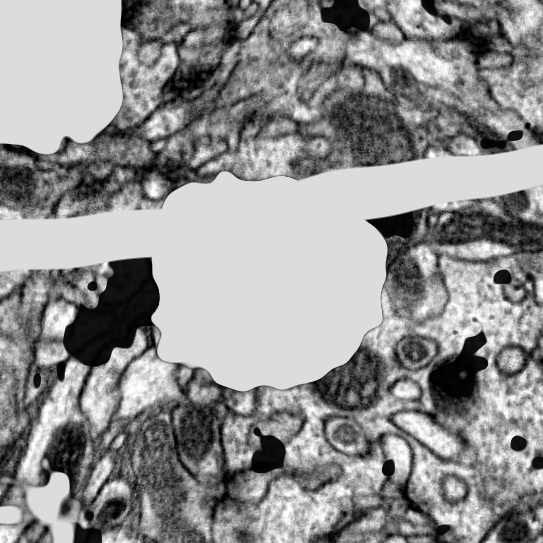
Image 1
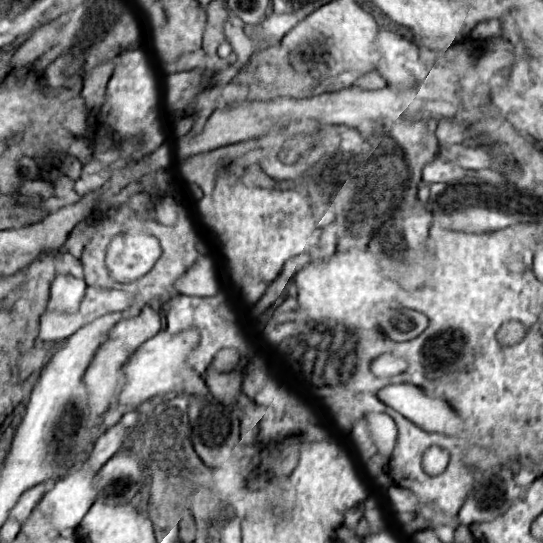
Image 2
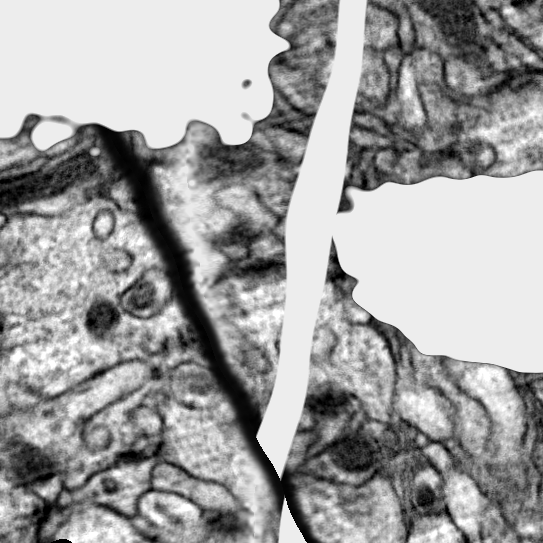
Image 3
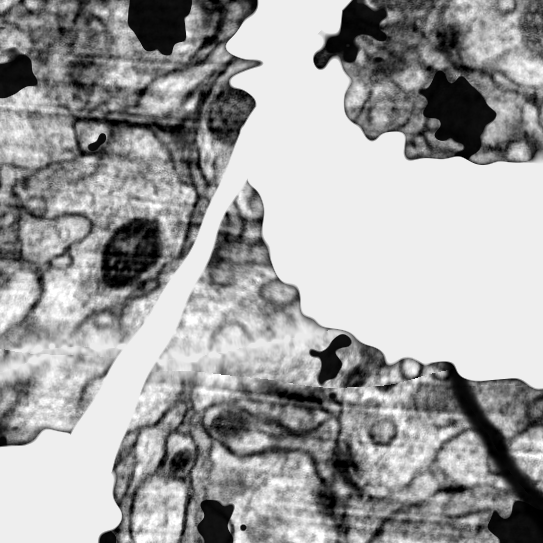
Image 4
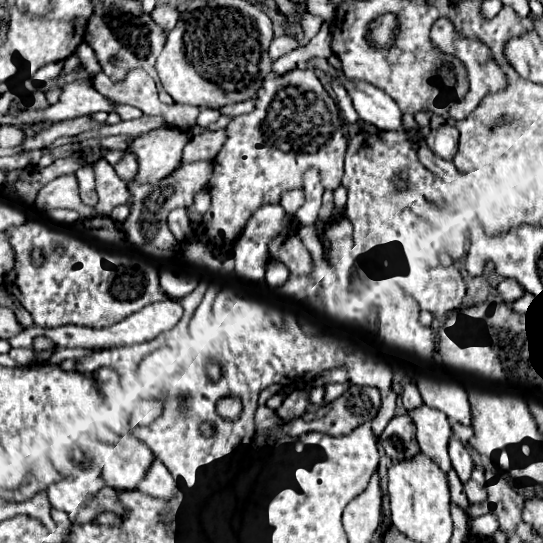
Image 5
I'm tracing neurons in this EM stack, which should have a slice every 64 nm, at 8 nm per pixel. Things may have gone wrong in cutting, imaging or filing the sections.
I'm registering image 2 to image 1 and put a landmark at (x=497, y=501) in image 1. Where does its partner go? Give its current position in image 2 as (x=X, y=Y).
(x=478, y=469)

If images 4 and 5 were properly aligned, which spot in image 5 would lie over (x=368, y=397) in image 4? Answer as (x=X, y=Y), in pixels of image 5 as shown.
(x=232, y=387)

